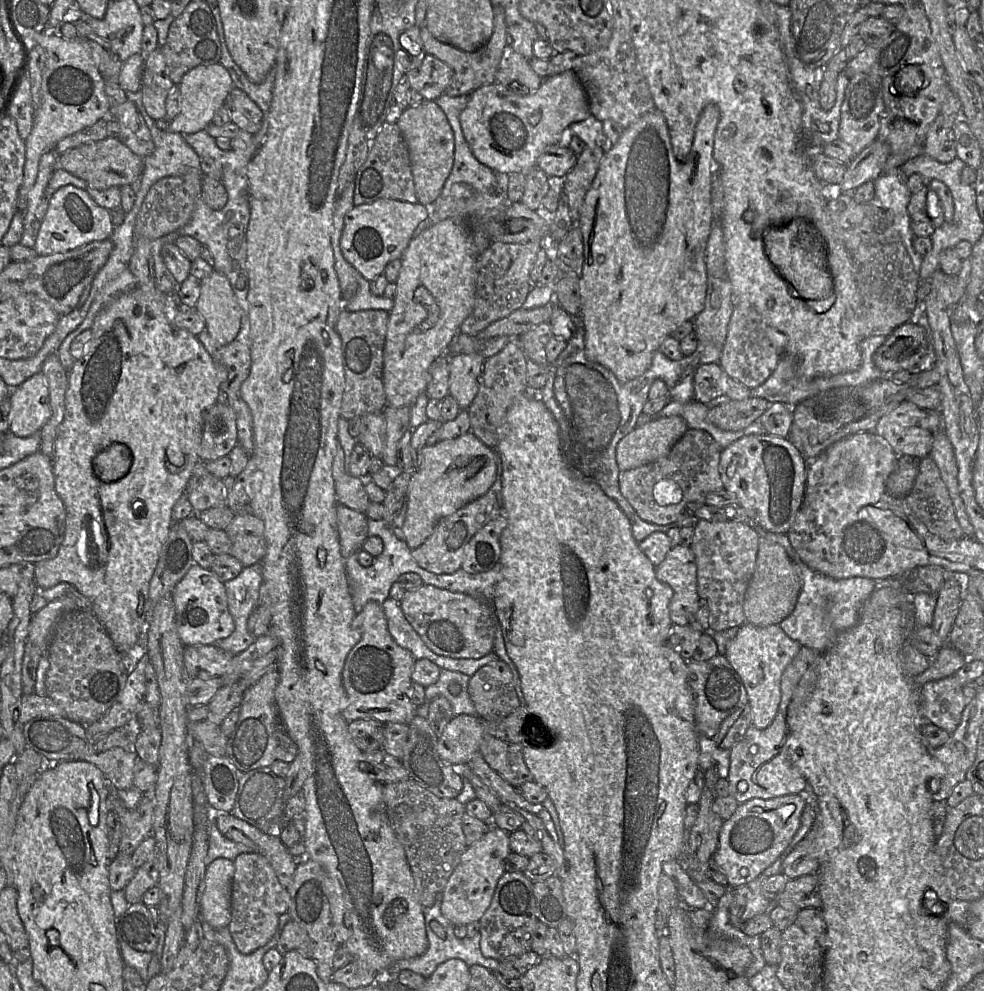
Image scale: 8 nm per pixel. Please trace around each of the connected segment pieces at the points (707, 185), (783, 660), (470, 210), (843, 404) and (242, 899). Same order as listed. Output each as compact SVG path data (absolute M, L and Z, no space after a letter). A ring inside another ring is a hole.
M710 103L702 110L695 127L694 140L688 156L679 161L674 155L668 125L664 115L654 109L645 113L635 122L623 129L614 144L609 144L600 162L596 176L587 191L577 223L584 244L584 264L581 273L582 305L580 316L585 329L585 356L610 370L620 383L626 383L644 374L652 363L653 355L661 343L685 321L693 321L703 310L707 289L705 249L712 228L711 180L714 170L713 145L720 111L716 104Z
M745 622L728 643L724 656L741 678L752 712L752 725L767 728L774 720L781 701L781 677L801 649L779 625L755 626Z
M445 93L434 100L445 113L453 131L454 161L451 172L444 183L440 195L433 203L426 205L428 217L417 226L413 233L413 237L419 235L427 227L445 219L464 221L470 226L470 233L477 248L477 255L479 256L491 244L491 240L486 233L486 222L503 210L503 208L505 208L510 202L508 201L506 195L506 176L508 174L497 174L489 167L480 163L473 155L469 144L464 138L459 117L468 100L469 95L467 94L460 96L449 96ZM455 183L465 183L469 185L472 189L472 196L468 199L454 198L451 195L451 186Z
M933 366L905 383L896 383L884 377L862 386L826 390L794 406L788 439L807 461L813 461L839 440L859 432L873 431L883 415L905 401L911 393L936 386L939 379L939 372Z
M255 852L241 853L233 864L231 921L228 928L237 949L243 954L250 954L266 945L273 937L280 916L289 909L290 896L263 855Z

